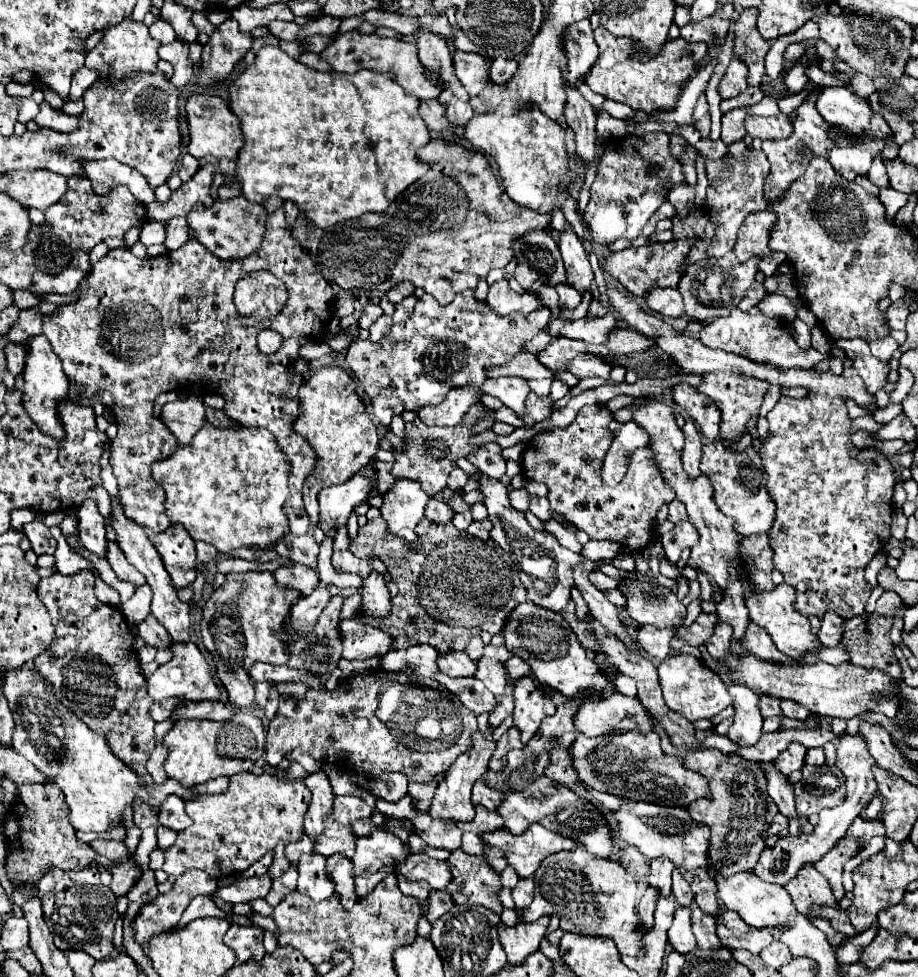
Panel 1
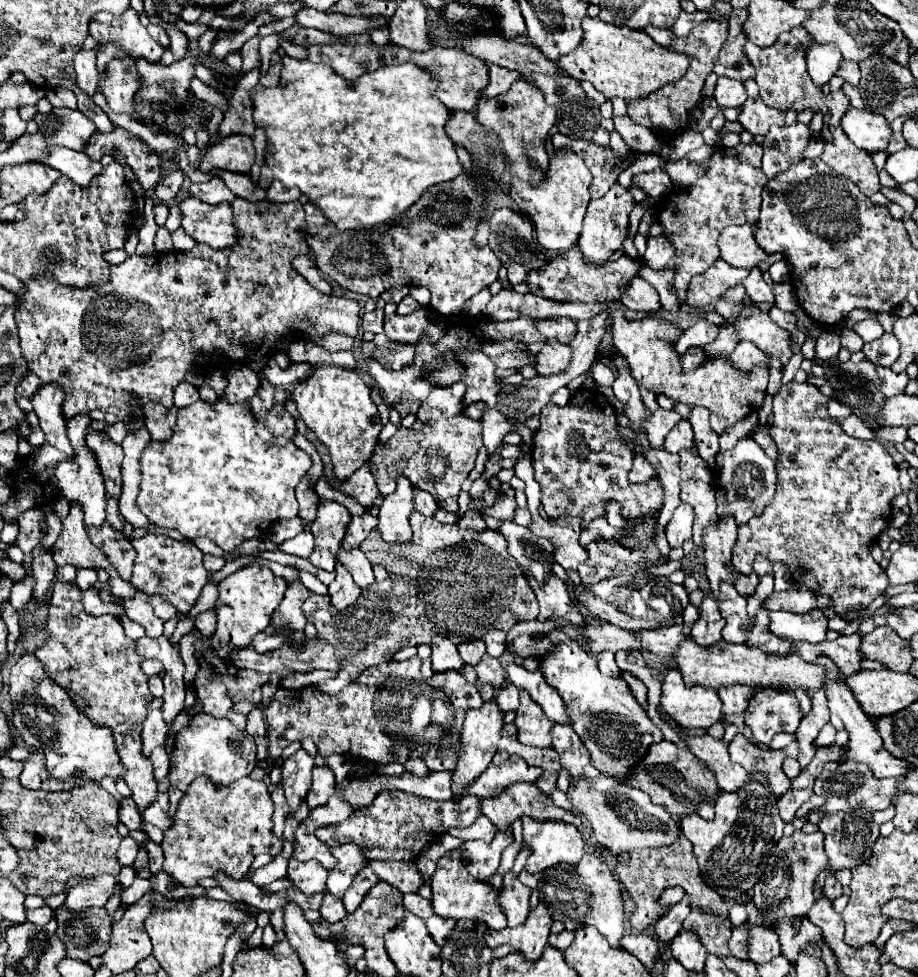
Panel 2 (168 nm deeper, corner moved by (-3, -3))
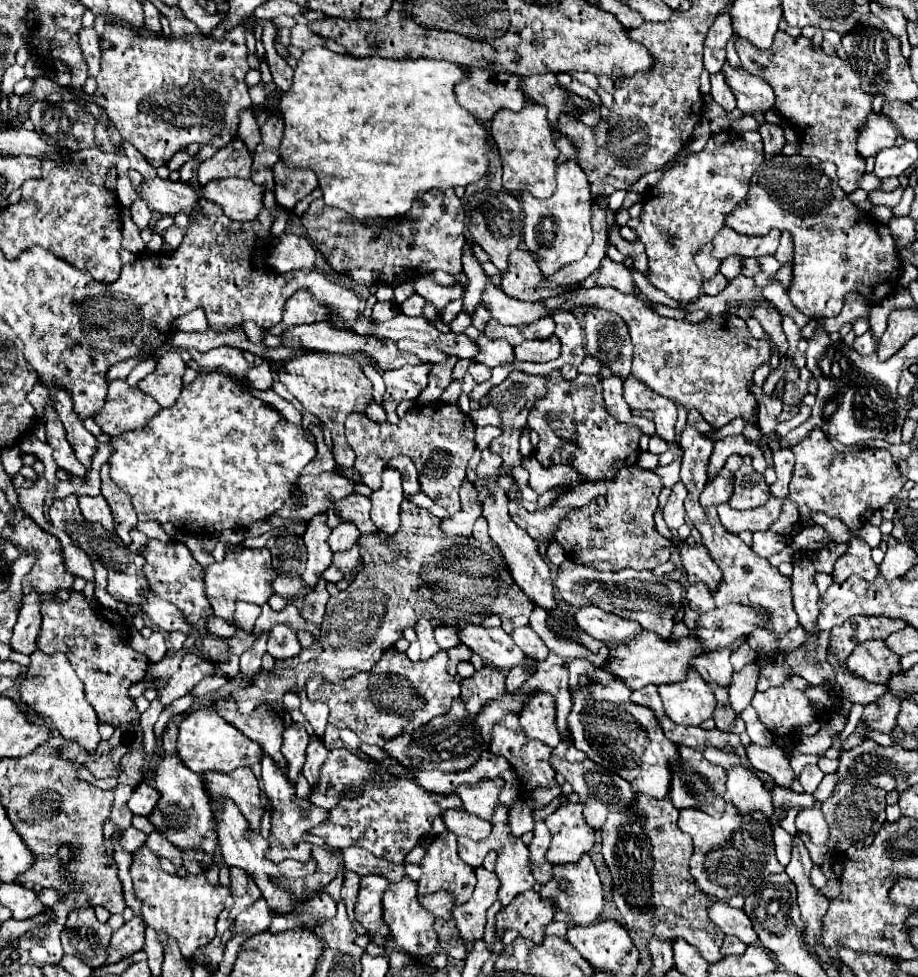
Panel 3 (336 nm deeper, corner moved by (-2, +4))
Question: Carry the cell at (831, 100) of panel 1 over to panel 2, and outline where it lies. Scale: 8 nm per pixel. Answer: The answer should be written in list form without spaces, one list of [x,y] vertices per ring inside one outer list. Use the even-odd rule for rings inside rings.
[[[850,108],[848,114],[844,114],[842,118],[842,130],[858,148],[866,150],[868,154],[886,150],[892,136],[886,118],[880,118],[880,114],[874,114],[866,108]]]

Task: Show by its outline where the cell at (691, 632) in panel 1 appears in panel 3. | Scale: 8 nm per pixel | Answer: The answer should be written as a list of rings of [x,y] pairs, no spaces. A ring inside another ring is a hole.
[[[579,607],[575,611],[575,621],[579,623],[581,631],[585,631],[587,635],[601,639],[605,643],[627,643],[631,641],[637,633],[643,631],[643,627],[639,623],[627,621],[619,615],[607,613],[599,607]]]

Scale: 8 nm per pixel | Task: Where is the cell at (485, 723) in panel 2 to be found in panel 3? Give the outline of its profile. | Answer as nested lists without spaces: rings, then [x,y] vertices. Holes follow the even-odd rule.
[[[491,665],[477,669],[471,677],[461,681],[461,697],[465,699],[465,707],[469,709],[471,715],[479,713],[487,701],[493,701],[503,693],[505,693],[505,673]]]

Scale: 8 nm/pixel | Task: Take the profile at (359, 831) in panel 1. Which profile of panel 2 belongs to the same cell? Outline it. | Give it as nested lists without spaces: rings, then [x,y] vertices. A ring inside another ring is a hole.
[[[392,790],[378,794],[368,808],[356,810],[348,820],[316,830],[316,836],[328,846],[342,846],[348,842],[358,844],[364,850],[364,856],[370,860],[404,860],[412,862],[425,848],[424,842],[430,836],[440,836],[448,828],[466,828],[480,816],[482,798],[472,798],[466,794],[458,804],[452,800],[436,802],[428,798],[416,798],[414,794],[404,794],[402,790]]]

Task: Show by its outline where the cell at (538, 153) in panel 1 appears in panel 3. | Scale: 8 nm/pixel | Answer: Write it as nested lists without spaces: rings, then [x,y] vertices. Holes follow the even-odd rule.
[[[565,161],[561,167],[557,167],[557,191],[553,197],[541,201],[529,193],[521,193],[521,207],[525,213],[523,243],[537,259],[539,269],[545,277],[585,255],[587,247],[593,241],[591,191],[589,191],[587,175],[577,163]]]

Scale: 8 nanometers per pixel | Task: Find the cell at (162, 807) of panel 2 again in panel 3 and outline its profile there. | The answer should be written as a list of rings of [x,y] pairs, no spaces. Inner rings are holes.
[[[139,783],[137,787],[135,787],[135,791],[133,791],[133,795],[131,795],[131,799],[129,799],[129,809],[135,813],[135,815],[143,815],[143,817],[147,817],[151,811],[153,811],[153,807],[157,805],[157,801],[159,801],[159,793],[157,793],[157,789],[153,789],[149,783]]]

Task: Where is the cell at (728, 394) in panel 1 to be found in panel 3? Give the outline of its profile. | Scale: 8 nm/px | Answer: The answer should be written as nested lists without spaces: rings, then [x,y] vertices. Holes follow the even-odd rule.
[[[613,287],[579,289],[545,301],[547,309],[557,311],[571,311],[581,305],[597,305],[625,319],[635,345],[633,375],[655,393],[677,401],[687,411],[699,411],[713,429],[721,429],[737,417],[749,423],[755,415],[757,403],[749,393],[749,385],[753,383],[753,371],[763,361],[769,361],[771,345],[763,339],[755,339],[743,319],[725,313],[707,317],[695,325],[689,321],[675,321],[645,307],[635,293],[623,295]]]

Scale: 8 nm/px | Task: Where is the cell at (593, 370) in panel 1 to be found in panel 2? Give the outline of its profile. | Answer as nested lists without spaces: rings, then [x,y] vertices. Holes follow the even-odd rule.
[[[548,340],[548,344],[536,354],[536,370],[542,376],[560,374],[566,370],[570,360],[572,360],[572,348],[570,346],[562,346],[556,340]]]

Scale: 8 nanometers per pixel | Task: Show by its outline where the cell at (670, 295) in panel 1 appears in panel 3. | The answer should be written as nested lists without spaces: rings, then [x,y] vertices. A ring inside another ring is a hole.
[[[605,255],[603,263],[601,263],[601,269],[599,269],[599,275],[595,279],[595,285],[597,287],[615,287],[623,293],[633,293],[635,281],[633,281],[631,271],[625,265],[615,263],[613,259],[609,259]]]

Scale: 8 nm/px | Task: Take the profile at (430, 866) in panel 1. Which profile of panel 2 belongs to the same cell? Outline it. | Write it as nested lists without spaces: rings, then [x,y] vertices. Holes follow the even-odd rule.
[[[370,860],[368,866],[380,880],[386,880],[402,894],[418,892],[418,888],[426,882],[416,868],[414,862],[384,862],[384,860]]]

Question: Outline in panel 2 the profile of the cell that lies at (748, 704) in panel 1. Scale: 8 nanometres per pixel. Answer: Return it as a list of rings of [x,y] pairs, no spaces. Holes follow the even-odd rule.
[[[728,686],[718,690],[720,700],[722,700],[722,712],[726,716],[732,714],[744,714],[748,702],[752,700],[752,690],[748,686]]]

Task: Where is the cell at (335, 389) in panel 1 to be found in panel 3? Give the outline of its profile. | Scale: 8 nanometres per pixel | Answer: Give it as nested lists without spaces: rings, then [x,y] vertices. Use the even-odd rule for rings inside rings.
[[[305,353],[289,361],[283,361],[281,367],[277,369],[279,381],[287,385],[287,389],[299,399],[299,403],[317,415],[323,425],[331,431],[333,435],[333,457],[335,463],[349,469],[353,467],[355,453],[347,445],[345,433],[343,433],[343,423],[347,415],[365,411],[369,401],[373,399],[371,393],[371,381],[363,375],[361,365],[355,357],[349,355],[323,355],[323,353]]]

